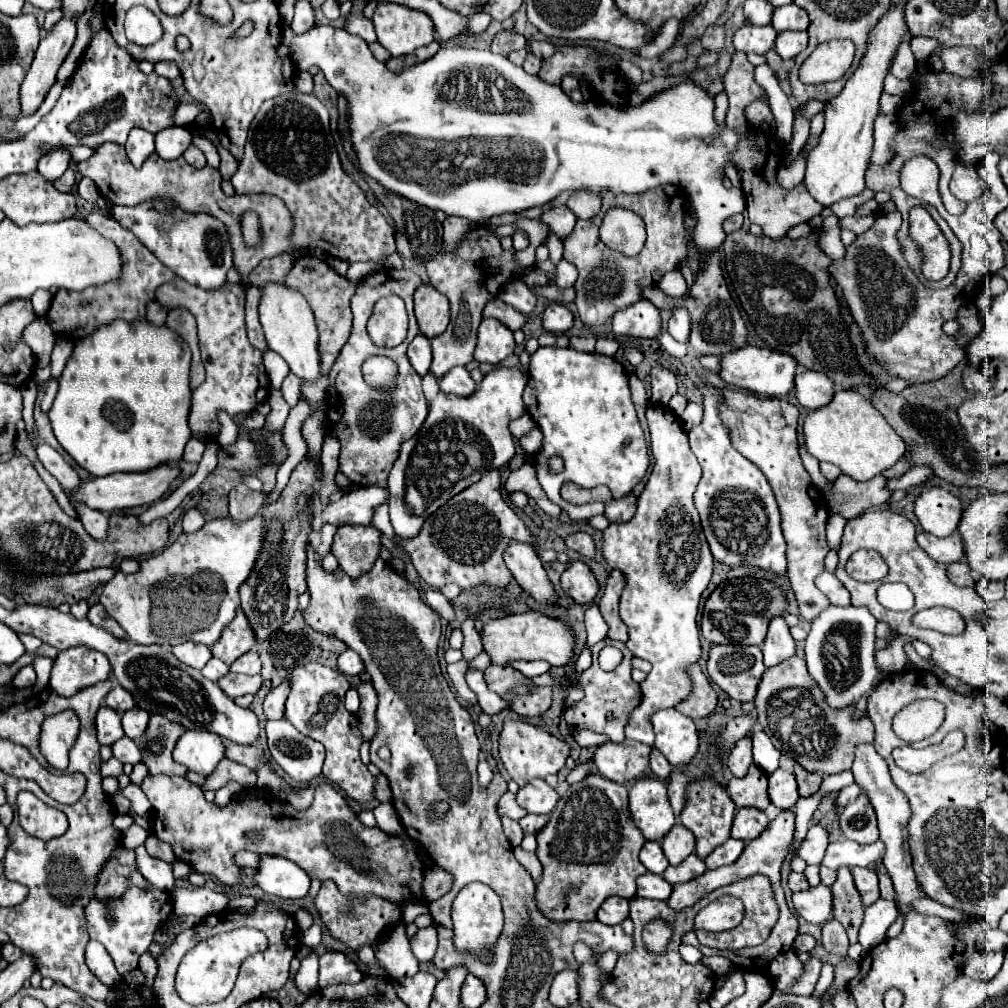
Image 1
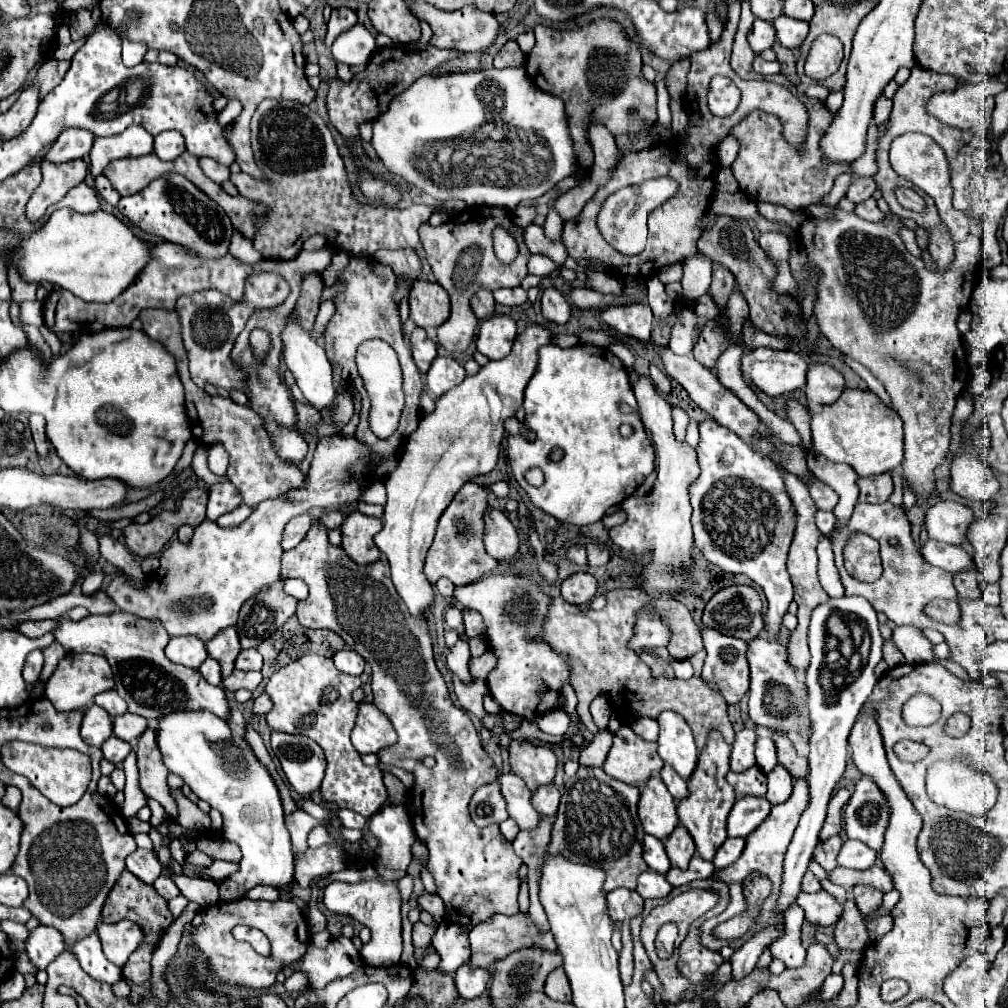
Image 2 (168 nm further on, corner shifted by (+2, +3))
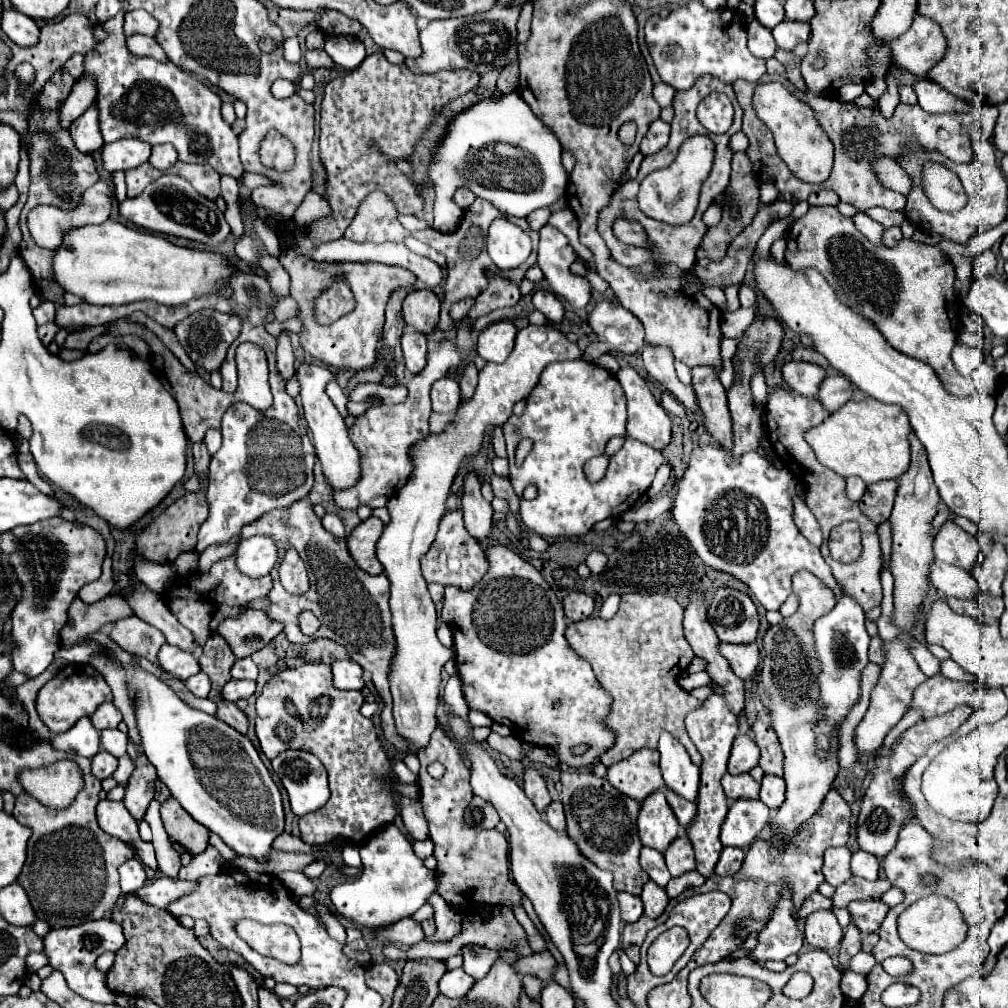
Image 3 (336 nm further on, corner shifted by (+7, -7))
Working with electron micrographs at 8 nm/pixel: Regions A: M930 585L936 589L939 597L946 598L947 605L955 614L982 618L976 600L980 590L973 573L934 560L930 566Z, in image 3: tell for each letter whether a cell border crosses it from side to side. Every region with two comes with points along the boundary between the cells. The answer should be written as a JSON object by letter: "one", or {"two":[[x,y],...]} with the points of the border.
{"A":{"two":[[946,598],[954,596],[956,598],[975,600]]}}

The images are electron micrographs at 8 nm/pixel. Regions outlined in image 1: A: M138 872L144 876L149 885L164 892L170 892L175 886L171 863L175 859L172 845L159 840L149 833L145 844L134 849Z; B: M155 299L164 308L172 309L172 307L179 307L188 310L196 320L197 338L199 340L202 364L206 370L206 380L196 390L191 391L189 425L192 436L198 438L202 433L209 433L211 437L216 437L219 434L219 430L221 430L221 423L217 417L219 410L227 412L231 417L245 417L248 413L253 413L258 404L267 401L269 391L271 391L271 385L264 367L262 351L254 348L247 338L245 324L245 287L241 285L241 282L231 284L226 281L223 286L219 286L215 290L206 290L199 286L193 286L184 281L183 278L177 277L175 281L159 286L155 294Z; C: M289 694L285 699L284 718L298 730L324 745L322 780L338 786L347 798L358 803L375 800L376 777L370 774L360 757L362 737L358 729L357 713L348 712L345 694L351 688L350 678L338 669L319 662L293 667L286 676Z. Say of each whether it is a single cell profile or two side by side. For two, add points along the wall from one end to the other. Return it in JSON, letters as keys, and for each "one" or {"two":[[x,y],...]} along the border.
{"A":{"two":[[145,844],[144,847],[148,853],[170,863]]},"B":"one","C":"one"}

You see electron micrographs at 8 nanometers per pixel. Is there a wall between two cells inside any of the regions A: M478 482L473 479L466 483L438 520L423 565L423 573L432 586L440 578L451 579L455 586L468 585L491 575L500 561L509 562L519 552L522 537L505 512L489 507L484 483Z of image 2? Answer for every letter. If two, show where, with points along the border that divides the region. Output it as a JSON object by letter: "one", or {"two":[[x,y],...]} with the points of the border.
{"A":{"two":[[489,507],[482,516],[484,526],[483,545],[484,549],[499,561]]}}

